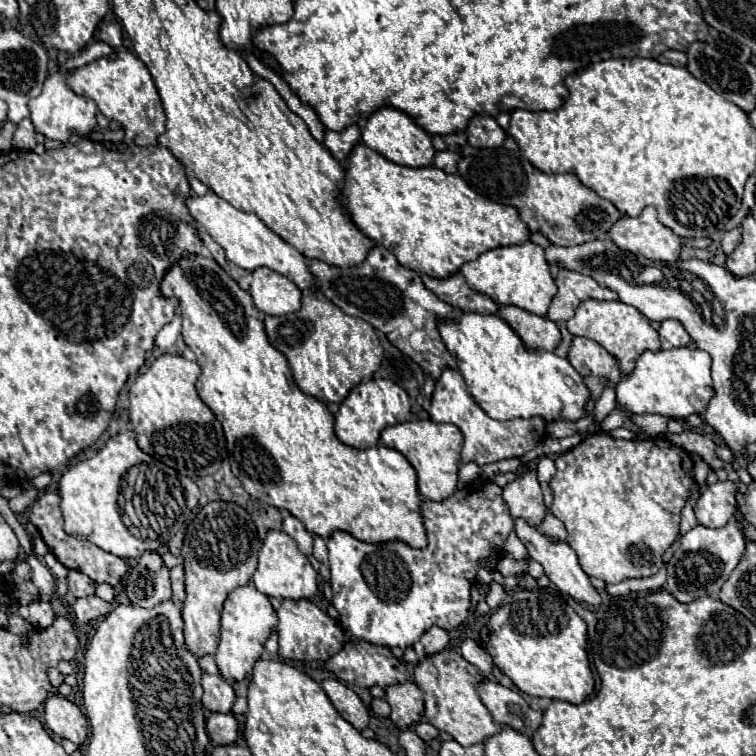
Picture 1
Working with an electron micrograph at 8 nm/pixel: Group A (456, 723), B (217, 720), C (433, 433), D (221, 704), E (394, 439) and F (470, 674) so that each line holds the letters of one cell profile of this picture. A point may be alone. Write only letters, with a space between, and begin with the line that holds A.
A F
B
C E
D

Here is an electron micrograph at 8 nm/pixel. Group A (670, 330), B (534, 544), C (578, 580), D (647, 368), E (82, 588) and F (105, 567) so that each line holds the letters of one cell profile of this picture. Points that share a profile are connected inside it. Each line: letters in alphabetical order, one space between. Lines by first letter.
A
B C
D
E
F

